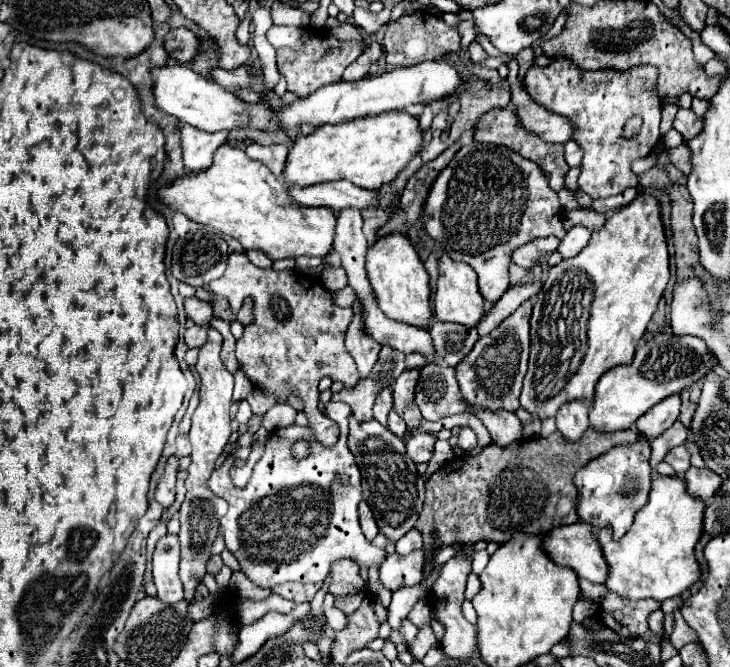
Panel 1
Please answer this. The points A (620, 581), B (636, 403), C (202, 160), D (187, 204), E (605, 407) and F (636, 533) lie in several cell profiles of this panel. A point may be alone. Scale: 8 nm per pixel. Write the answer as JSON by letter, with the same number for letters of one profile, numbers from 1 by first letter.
{"A":1,"B":2,"C":3,"D":4,"E":2,"F":1}

